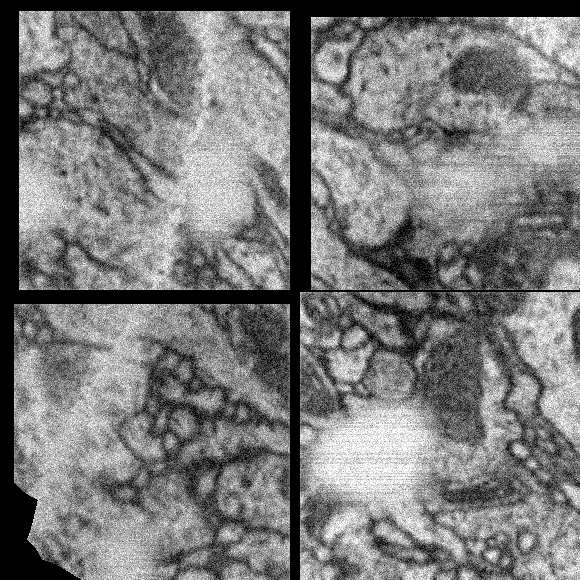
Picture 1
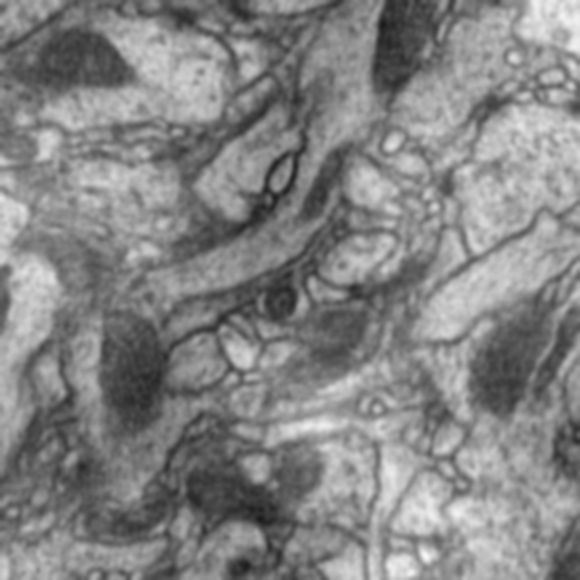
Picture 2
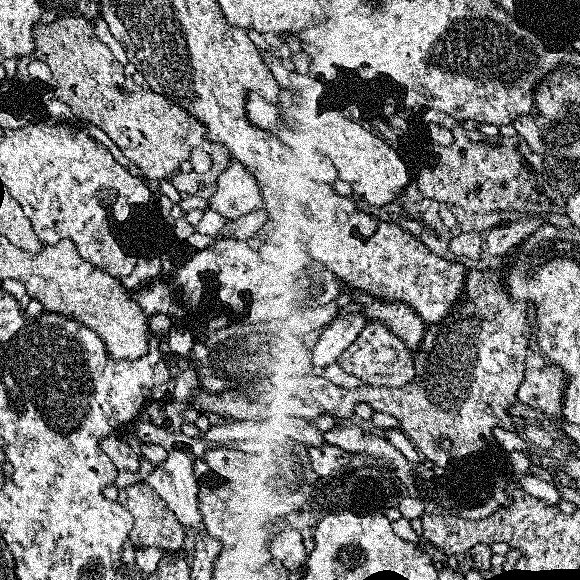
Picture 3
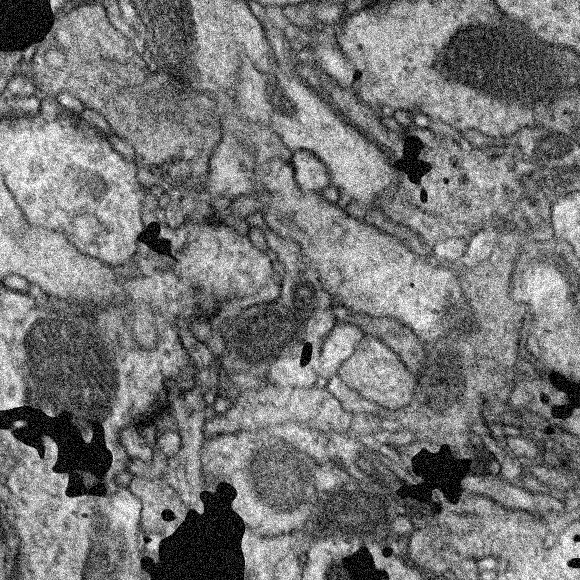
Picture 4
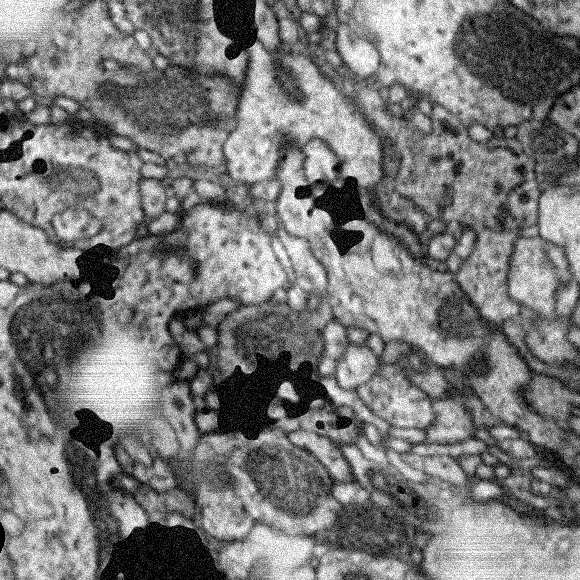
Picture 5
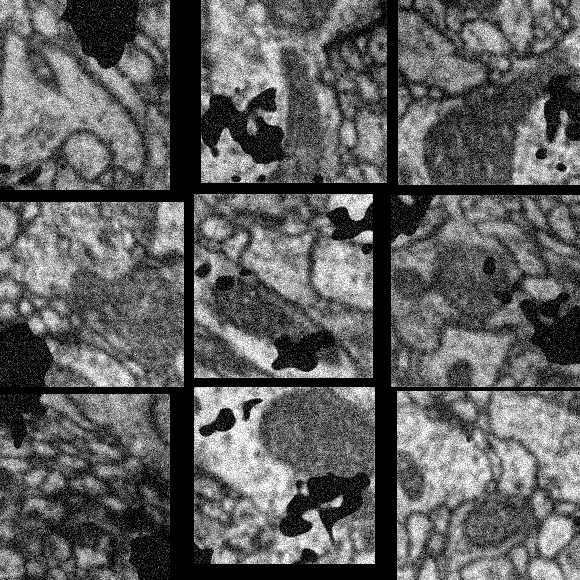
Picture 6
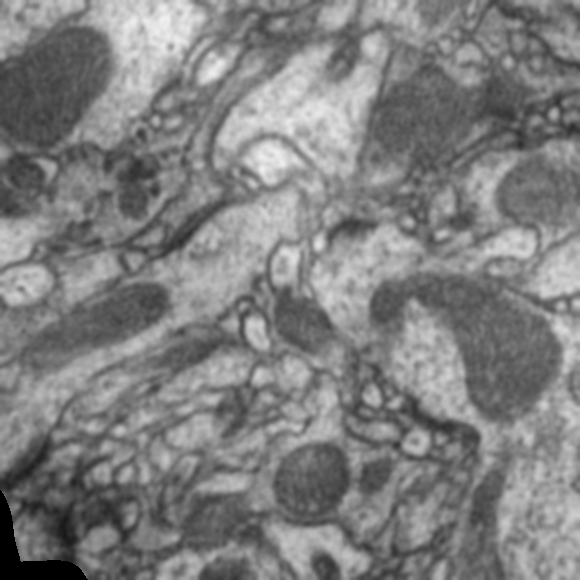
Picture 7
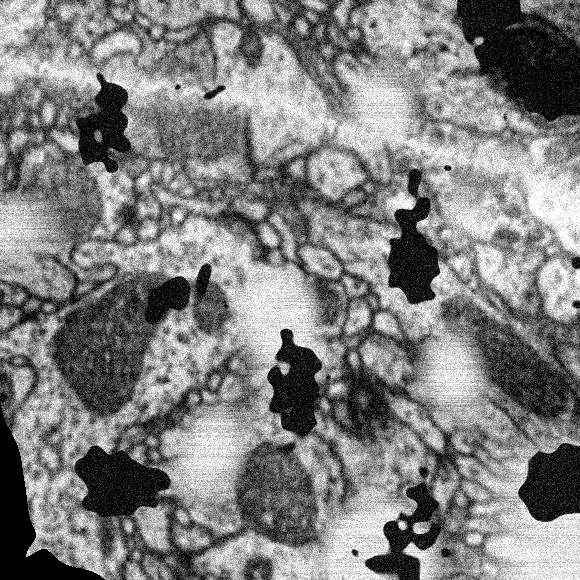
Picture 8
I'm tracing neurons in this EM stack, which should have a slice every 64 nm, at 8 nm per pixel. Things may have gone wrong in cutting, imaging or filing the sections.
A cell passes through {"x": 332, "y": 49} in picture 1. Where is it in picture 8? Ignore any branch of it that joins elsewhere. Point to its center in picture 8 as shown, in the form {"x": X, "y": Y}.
{"x": 350, "y": 71}

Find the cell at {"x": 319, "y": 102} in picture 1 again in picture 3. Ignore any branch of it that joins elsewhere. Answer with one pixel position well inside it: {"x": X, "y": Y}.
{"x": 482, "y": 174}

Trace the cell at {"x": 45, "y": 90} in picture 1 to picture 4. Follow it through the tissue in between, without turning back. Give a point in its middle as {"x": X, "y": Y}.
{"x": 19, "y": 87}

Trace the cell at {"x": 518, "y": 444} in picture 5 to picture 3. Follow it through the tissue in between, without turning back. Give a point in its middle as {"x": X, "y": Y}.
{"x": 538, "y": 436}

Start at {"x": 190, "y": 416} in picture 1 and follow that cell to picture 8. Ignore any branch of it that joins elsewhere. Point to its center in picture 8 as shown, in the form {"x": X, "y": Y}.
{"x": 173, "y": 443}

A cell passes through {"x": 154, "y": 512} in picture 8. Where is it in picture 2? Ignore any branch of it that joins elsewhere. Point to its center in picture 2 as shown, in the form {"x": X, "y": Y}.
{"x": 404, "y": 566}

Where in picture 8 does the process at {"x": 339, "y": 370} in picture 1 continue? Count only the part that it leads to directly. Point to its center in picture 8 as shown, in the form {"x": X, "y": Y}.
{"x": 359, "y": 314}

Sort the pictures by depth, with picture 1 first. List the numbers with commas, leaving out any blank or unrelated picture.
1, 2, 3, 4, 5, 6, 7, 8

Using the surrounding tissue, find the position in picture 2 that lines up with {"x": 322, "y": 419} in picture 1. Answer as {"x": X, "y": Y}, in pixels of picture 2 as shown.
{"x": 272, "y": 414}

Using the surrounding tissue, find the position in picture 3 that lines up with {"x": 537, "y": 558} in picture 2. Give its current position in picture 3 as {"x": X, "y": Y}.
{"x": 37, "y": 563}

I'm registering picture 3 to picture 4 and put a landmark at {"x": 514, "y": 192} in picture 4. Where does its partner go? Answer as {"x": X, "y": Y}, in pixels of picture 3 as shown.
{"x": 527, "y": 184}

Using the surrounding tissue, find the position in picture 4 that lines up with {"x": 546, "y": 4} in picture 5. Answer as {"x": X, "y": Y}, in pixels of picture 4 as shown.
{"x": 542, "y": 13}

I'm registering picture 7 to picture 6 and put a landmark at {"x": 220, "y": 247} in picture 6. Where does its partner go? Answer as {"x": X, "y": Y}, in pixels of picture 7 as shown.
{"x": 147, "y": 256}

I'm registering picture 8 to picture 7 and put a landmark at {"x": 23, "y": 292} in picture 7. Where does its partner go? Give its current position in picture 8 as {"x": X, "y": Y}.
{"x": 559, "y": 303}

